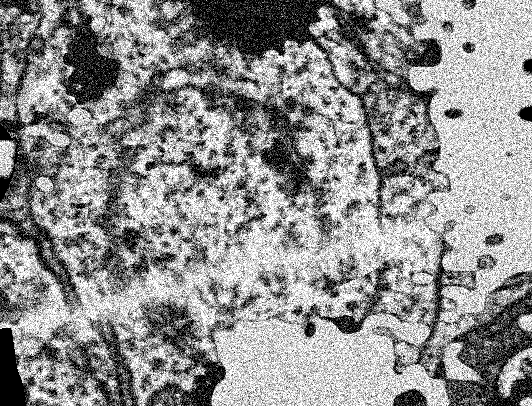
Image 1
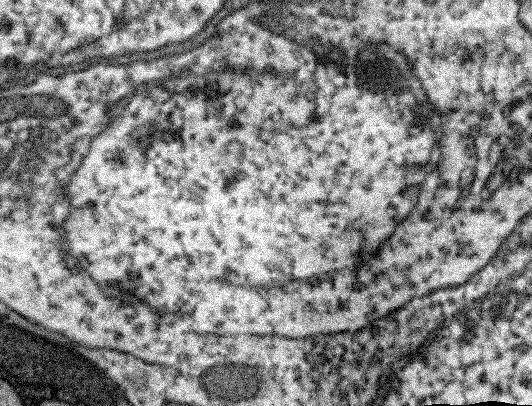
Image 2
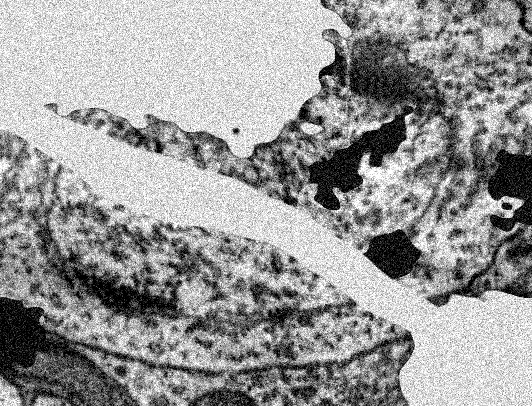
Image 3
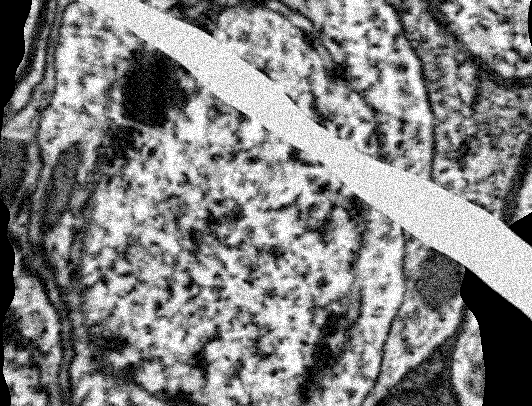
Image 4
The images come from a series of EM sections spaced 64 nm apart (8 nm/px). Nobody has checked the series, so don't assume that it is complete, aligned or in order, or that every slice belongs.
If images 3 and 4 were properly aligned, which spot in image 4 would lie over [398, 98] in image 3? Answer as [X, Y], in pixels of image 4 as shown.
[174, 82]

